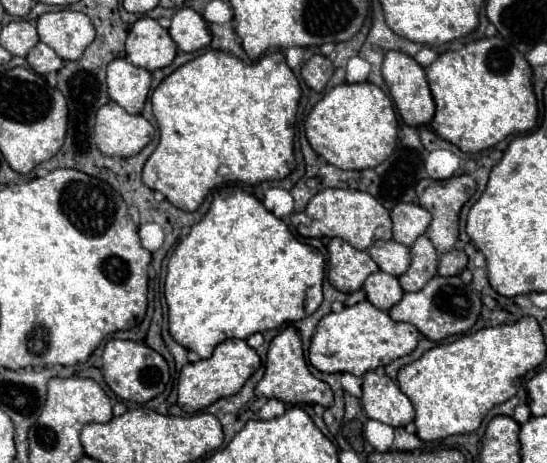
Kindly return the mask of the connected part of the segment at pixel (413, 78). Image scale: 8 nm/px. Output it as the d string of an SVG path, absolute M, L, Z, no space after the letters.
M390 50L382 64L382 76L384 76L384 82L394 101L395 108L405 124L420 126L420 124L428 124L432 120L436 106L434 106L434 100L432 100L432 94L430 94L430 88L426 82L426 72L412 56L408 56L404 52Z

